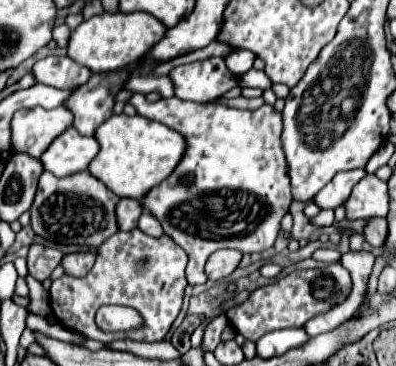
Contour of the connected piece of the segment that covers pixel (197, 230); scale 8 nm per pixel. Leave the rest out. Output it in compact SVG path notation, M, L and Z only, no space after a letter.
M133 93L127 103L131 103L139 115L179 131L189 143L179 167L143 199L145 209L149 209L161 221L163 231L187 251L187 283L191 287L205 283L203 265L217 249L237 249L241 253L261 253L271 249L277 233L281 231L281 219L293 201L291 179L287 175L287 163L281 149L281 113L267 103L255 111L239 111L215 103L191 103L177 97L149 103L141 93Z

